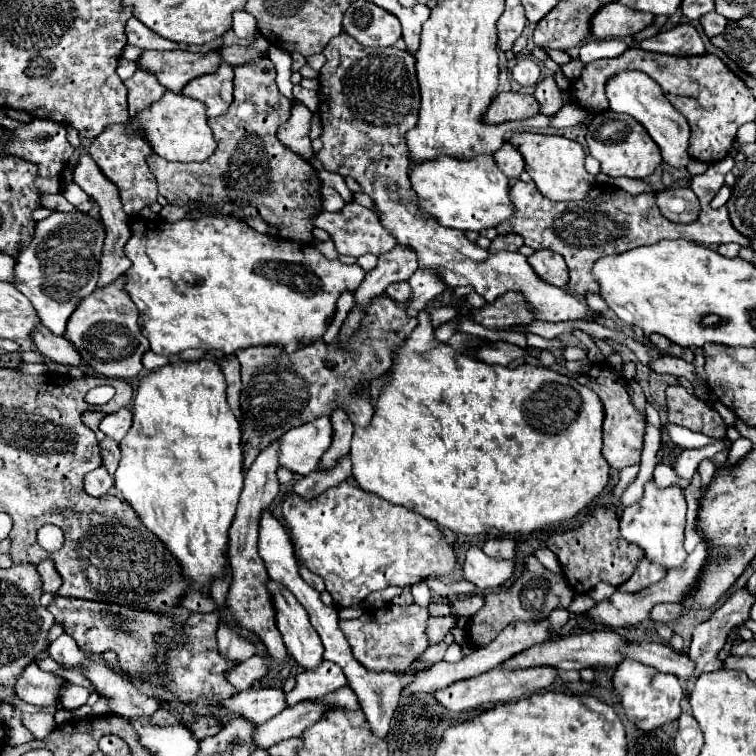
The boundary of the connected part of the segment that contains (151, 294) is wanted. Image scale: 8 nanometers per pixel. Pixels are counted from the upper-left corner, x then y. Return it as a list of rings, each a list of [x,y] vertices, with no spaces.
[[[205,215],[197,221],[195,219],[181,219],[177,223],[167,223],[163,219],[135,219],[135,221],[131,221],[131,231],[133,231],[133,235],[127,241],[125,255],[131,259],[133,265],[131,265],[131,269],[125,271],[125,277],[127,277],[125,289],[139,309],[139,325],[141,325],[143,335],[151,343],[151,351],[155,351],[159,355],[167,355],[167,357],[179,355],[185,349],[221,351],[225,355],[233,355],[239,349],[257,347],[257,345],[279,345],[285,349],[285,353],[293,353],[299,349],[299,343],[311,345],[311,341],[317,341],[323,337],[323,333],[329,327],[329,321],[333,319],[333,315],[337,311],[337,299],[345,291],[353,293],[365,277],[365,271],[359,265],[345,265],[337,259],[327,259],[315,245],[295,245],[287,239],[257,233],[245,221],[237,221],[233,217],[209,217],[209,215]]]

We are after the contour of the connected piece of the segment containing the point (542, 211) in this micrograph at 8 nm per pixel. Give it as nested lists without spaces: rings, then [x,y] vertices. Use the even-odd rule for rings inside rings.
[[[727,157],[723,161],[719,161],[719,165],[709,165],[709,169],[705,173],[695,176],[691,180],[690,188],[698,196],[701,205],[701,215],[695,223],[691,225],[677,225],[677,223],[671,223],[667,221],[661,213],[659,213],[659,207],[655,205],[655,193],[641,193],[641,195],[629,195],[617,187],[607,187],[607,185],[595,185],[585,199],[579,199],[579,201],[551,201],[547,197],[543,197],[537,189],[537,185],[531,181],[531,183],[525,183],[525,181],[517,181],[513,187],[511,187],[511,201],[515,205],[515,217],[503,225],[499,225],[497,233],[499,235],[507,235],[507,233],[517,233],[525,239],[525,245],[533,247],[533,249],[549,249],[549,251],[555,251],[559,255],[563,255],[567,267],[569,267],[569,291],[579,295],[579,297],[585,297],[587,293],[599,293],[599,283],[595,283],[595,277],[591,273],[595,261],[599,257],[605,257],[605,255],[619,255],[619,253],[625,253],[625,251],[631,251],[635,247],[641,247],[641,245],[653,245],[661,239],[687,239],[687,241],[693,241],[693,243],[699,243],[699,245],[721,245],[721,243],[739,243],[739,245],[749,245],[747,239],[731,225],[729,221],[729,215],[727,215],[727,209],[713,209],[710,206],[711,200],[717,195],[717,191],[721,189],[723,185],[723,179],[725,175],[733,169],[733,157]]]

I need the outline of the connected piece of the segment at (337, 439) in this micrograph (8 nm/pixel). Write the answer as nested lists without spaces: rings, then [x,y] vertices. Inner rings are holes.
[[[337,407],[331,413],[331,425],[333,425],[333,443],[319,463],[319,467],[323,467],[323,469],[333,467],[339,457],[349,453],[349,445],[351,445],[351,437],[353,437],[353,421],[343,407]]]

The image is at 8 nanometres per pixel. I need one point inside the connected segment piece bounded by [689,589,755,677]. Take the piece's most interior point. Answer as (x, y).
(708, 638)

